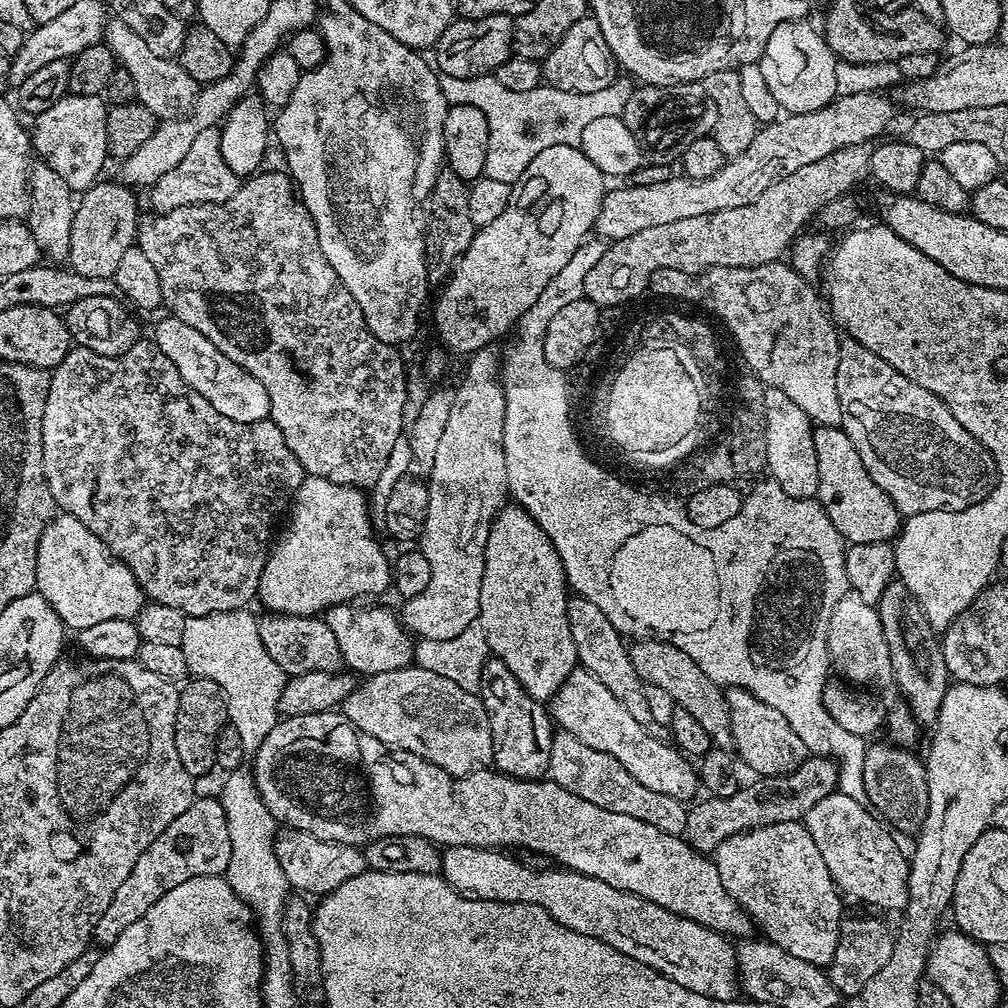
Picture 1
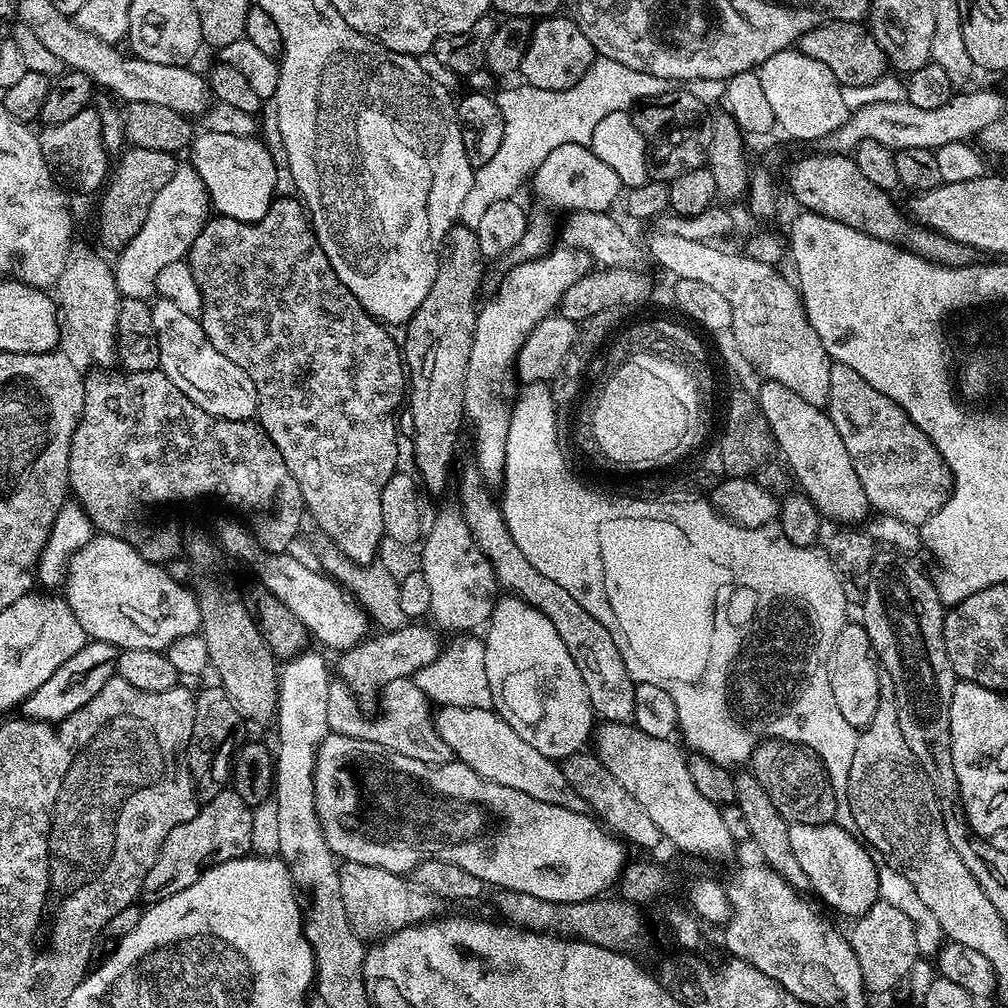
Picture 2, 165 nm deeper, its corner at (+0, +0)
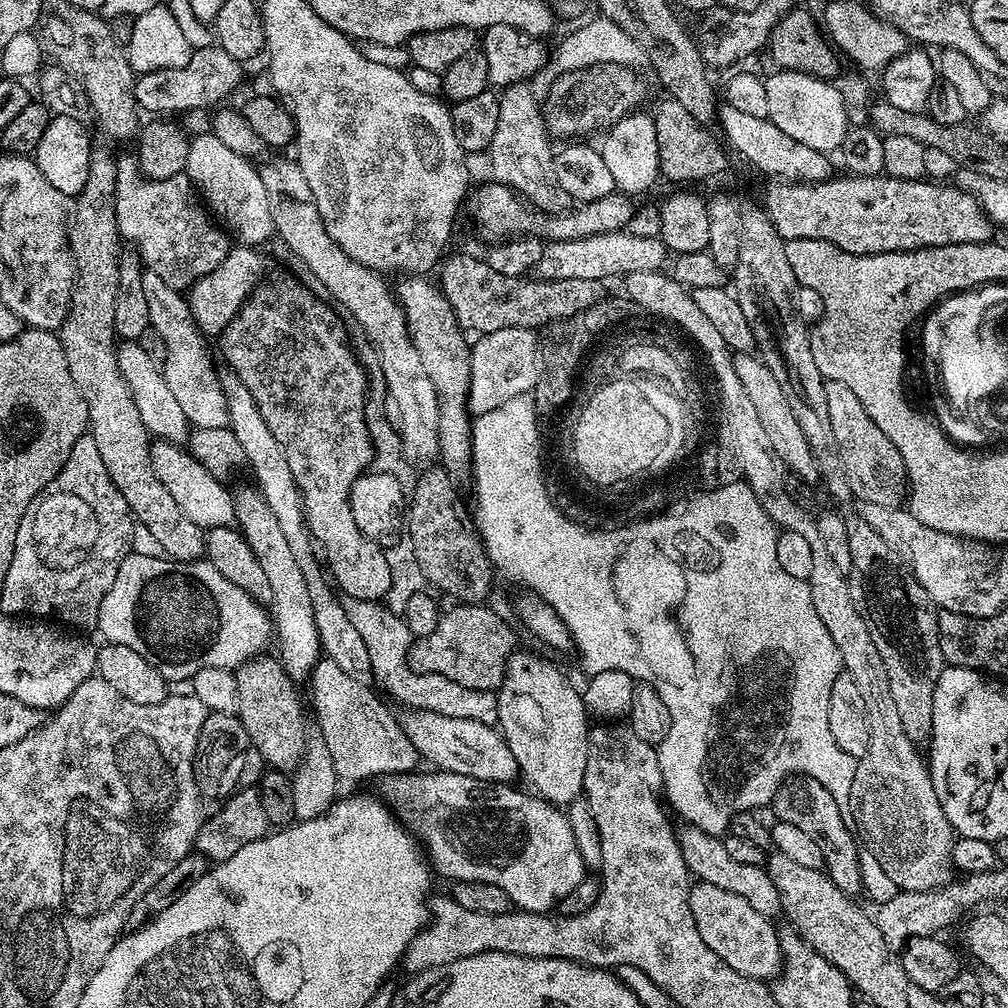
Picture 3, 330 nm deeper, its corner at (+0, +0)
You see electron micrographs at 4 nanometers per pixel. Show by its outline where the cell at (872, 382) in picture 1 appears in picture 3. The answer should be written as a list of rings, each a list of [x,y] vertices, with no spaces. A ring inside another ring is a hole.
[[[830,380],[825,383],[824,389],[830,426],[838,442],[838,454],[842,454],[842,470],[846,470],[853,497],[874,506],[901,507],[907,501],[910,489],[906,466],[902,462],[902,454],[898,454],[898,446],[894,446],[894,442],[890,442],[890,438],[886,438],[886,434],[874,426],[874,418],[866,414],[854,390],[850,390],[846,382]]]

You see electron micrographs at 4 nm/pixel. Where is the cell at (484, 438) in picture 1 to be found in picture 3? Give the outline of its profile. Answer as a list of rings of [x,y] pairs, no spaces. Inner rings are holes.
[[[627,230],[583,236],[573,240],[553,240],[545,243],[544,253],[537,262],[534,272],[542,280],[562,278],[594,278],[605,282],[611,276],[624,276],[638,272],[659,273],[659,268],[669,259],[670,253],[656,237],[635,237]]]

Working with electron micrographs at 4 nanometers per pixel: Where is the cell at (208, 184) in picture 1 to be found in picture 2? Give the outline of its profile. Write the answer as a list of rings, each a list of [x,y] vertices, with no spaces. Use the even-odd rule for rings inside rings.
[[[181,163],[170,182],[158,190],[146,222],[136,237],[119,249],[117,256],[120,257],[116,262],[114,260],[117,290],[121,297],[124,300],[148,300],[155,293],[158,270],[162,270],[162,266],[170,266],[170,262],[187,257],[192,247],[193,233],[204,228],[209,216],[208,192],[204,189],[202,178],[198,178],[191,163]]]

